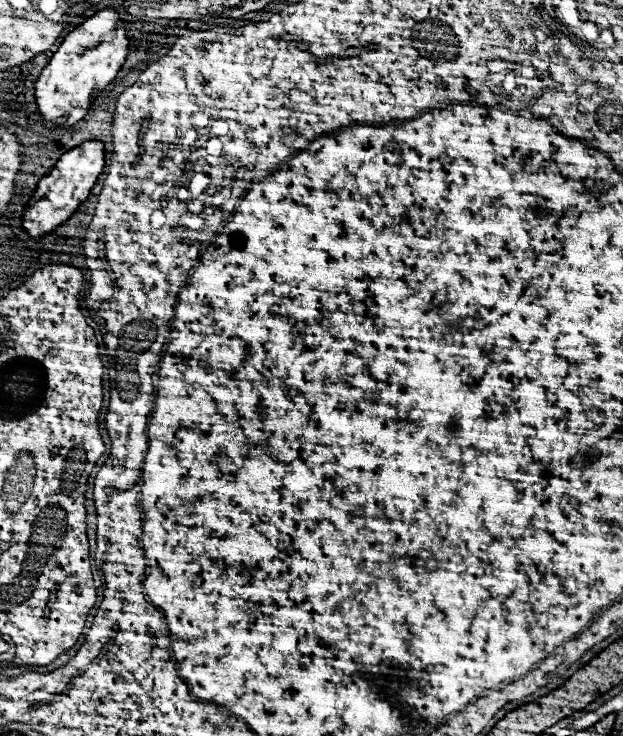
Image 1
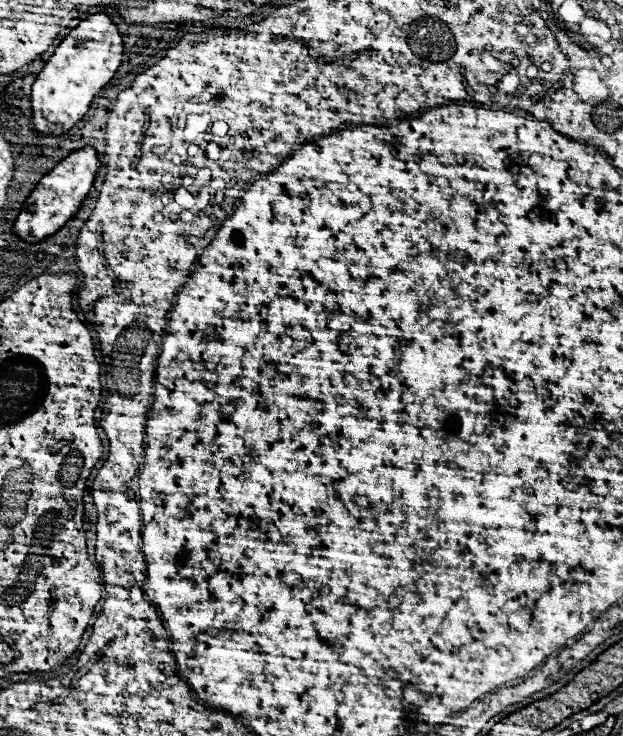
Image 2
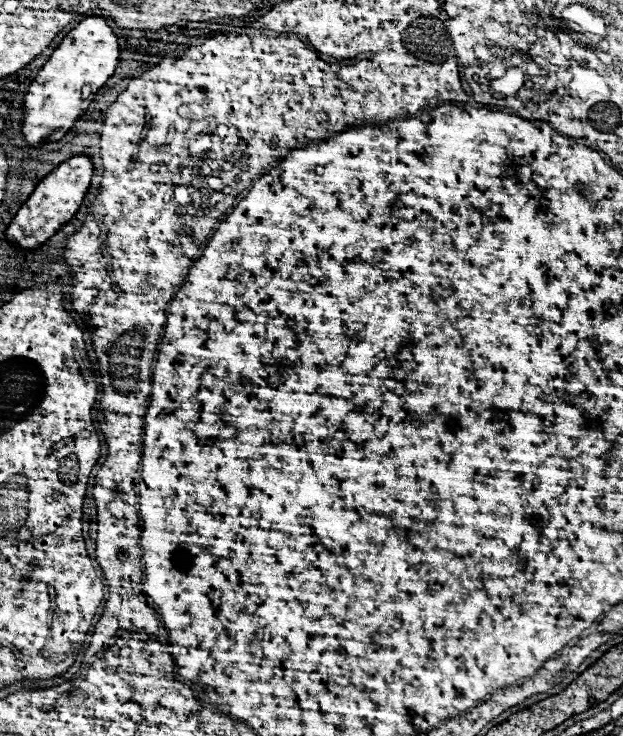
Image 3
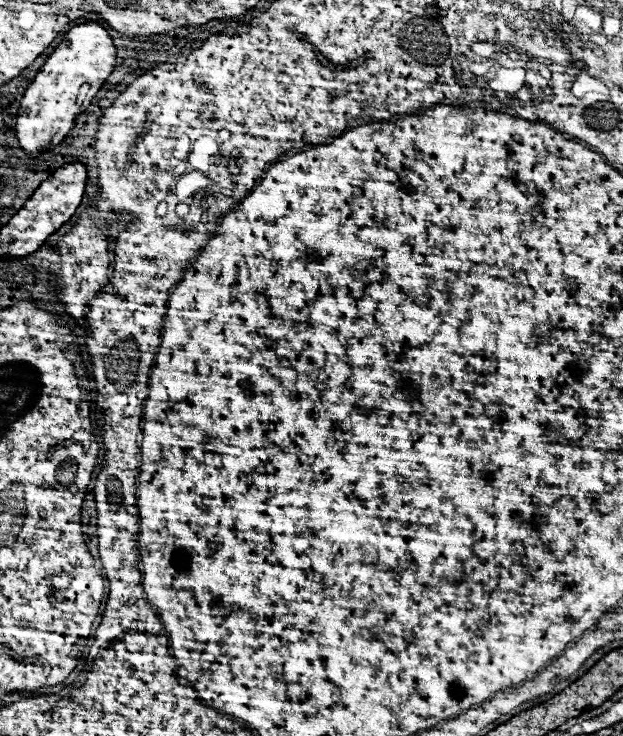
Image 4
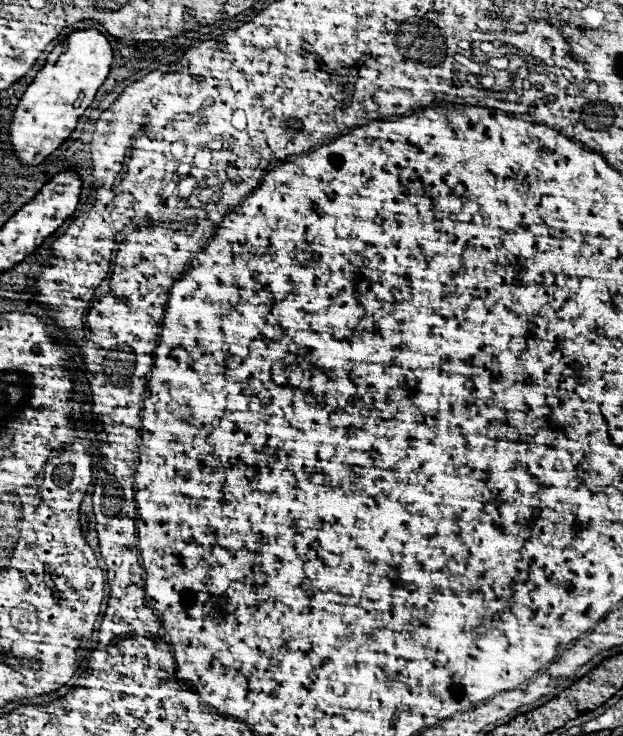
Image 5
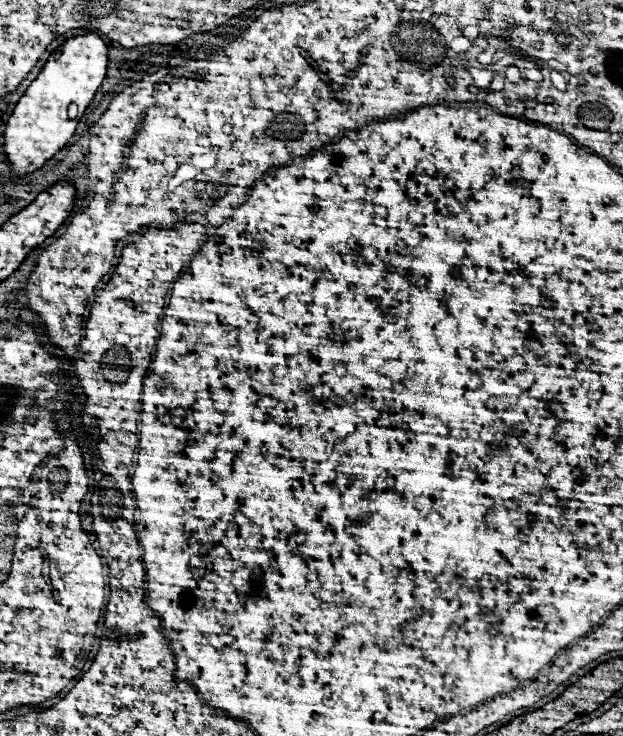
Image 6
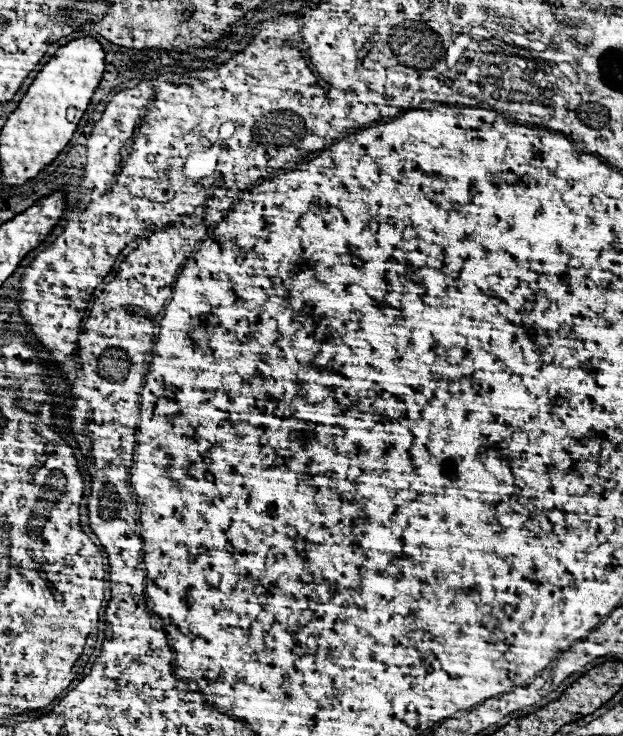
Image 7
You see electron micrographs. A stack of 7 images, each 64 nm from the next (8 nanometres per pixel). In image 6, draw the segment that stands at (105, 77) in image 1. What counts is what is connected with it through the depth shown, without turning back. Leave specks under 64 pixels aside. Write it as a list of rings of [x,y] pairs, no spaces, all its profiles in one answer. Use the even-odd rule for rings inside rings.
[[[94,32],[70,38],[50,54],[48,62],[28,86],[26,94],[18,100],[12,116],[6,122],[4,152],[14,176],[24,178],[26,174],[40,170],[46,160],[54,158],[54,154],[68,144],[78,126],[78,118],[68,118],[68,106],[76,104],[80,116],[84,114],[106,76],[106,66],[106,44]]]

